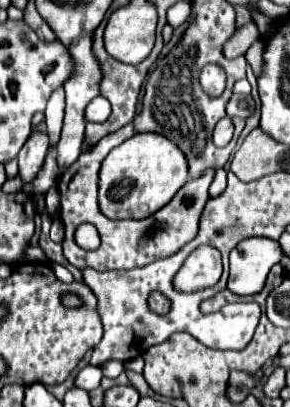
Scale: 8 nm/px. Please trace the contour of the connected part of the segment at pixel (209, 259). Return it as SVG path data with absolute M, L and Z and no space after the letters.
M199 246L181 266L179 274L175 274L173 286L175 290L187 294L193 290L205 290L215 286L221 276L221 254L211 246Z

